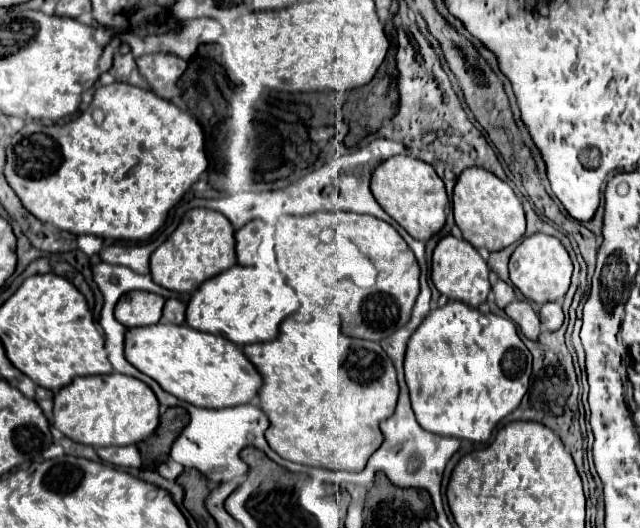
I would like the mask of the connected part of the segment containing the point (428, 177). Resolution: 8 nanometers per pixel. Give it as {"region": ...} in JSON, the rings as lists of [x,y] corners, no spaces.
{"region":[[[395,155],[385,159],[371,175],[371,193],[383,211],[395,219],[413,239],[429,241],[445,225],[447,193],[435,169],[409,155]]]}

